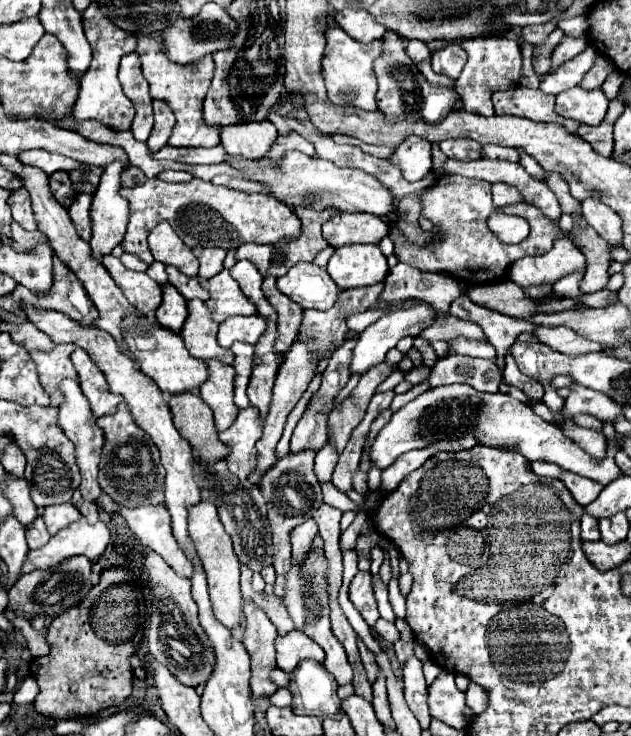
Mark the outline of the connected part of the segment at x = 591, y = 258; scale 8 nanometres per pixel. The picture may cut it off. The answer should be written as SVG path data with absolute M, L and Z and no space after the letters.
M584 224L584 230L580 228L580 232L572 232L572 236L574 234L578 238L580 252L588 260L586 274L584 274L584 278L580 282L582 292L590 294L590 292L602 290L610 280L610 274L608 274L610 264L612 264L610 250L614 246L610 242L604 242L604 238L600 238L600 234L596 234L596 230L592 230L588 224Z

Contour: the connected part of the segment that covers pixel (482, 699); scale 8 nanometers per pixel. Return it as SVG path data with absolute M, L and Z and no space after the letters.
M470 682L468 690L466 690L466 704L468 704L468 708L472 708L474 714L484 712L484 708L486 708L486 704L488 704L488 696L486 696L486 692L482 690L482 686Z

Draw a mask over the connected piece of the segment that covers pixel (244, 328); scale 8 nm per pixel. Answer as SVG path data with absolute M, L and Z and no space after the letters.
M236 316L220 324L218 338L222 348L230 348L236 340L256 344L264 332L266 332L266 322L262 316L248 316L248 318Z

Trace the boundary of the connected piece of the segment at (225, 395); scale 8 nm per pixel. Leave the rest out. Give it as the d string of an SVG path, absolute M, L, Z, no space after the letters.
M218 360L206 362L210 370L210 380L200 386L200 398L212 408L216 428L226 430L238 416L238 406L234 404L234 368Z

